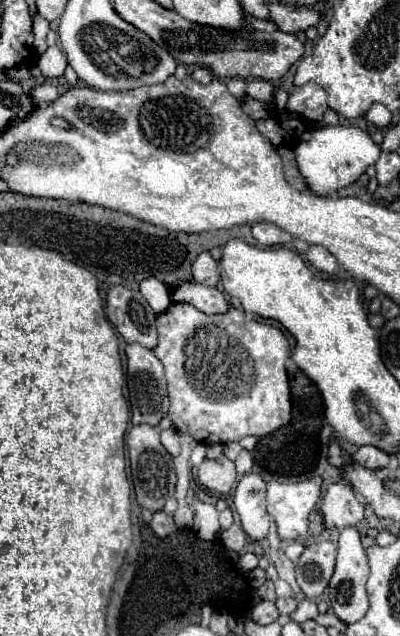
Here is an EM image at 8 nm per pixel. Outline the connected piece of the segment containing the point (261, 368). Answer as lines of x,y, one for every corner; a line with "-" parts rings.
175,302
175,304
169,306
167,312
157,316
157,332
159,332
159,344
153,352
165,366
165,378
167,378
167,384
169,384
169,400
171,400
171,408
169,408
167,414
173,420
175,430
193,436
201,444
215,444
215,442
227,444
227,442
233,442
233,440
241,440
243,436
267,436
267,434
275,432
277,428
285,426
291,420
291,388
289,388
289,378
287,378
287,368
285,368
285,362
289,358
289,340
279,328
275,328
271,324
265,324
265,322
247,320
245,312
235,310
235,308
231,308
227,314
207,316
191,304

